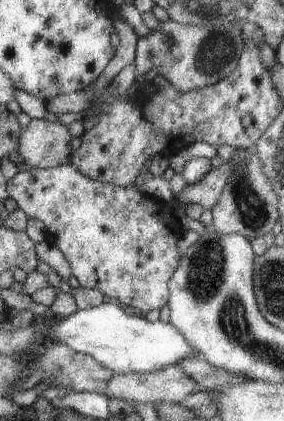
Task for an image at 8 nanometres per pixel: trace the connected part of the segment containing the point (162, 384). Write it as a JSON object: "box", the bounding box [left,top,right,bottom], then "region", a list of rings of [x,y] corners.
{"box":[104,365,199,404],"region":[[[170,365],[158,372],[113,374],[104,392],[107,398],[118,398],[130,404],[169,402],[180,404],[196,393],[199,385],[178,365]]]}

